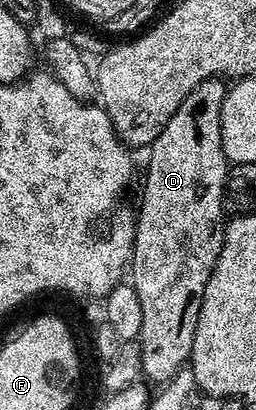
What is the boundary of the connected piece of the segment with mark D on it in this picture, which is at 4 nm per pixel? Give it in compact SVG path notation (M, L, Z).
M220 76L208 77L203 83L199 83L199 87L195 87L191 91L191 95L187 95L187 99L183 99L183 103L179 103L175 115L171 115L171 119L167 119L167 127L163 127L163 131L147 149L147 153L149 153L149 170L145 173L145 186L141 189L141 210L138 211L137 217L135 216L133 255L131 258L131 277L133 273L131 284L136 301L135 309L139 314L139 324L135 329L135 339L139 343L141 354L143 355L141 371L146 382L158 381L157 383L164 383L171 381L177 370L188 362L191 343L195 339L199 307L203 303L203 291L207 287L207 279L211 279L211 271L215 267L215 263L219 259L219 251L223 247L225 226L227 224L227 182L231 168L231 162L225 158L223 139L221 138L221 112L223 111L223 99L226 92L226 82Z

